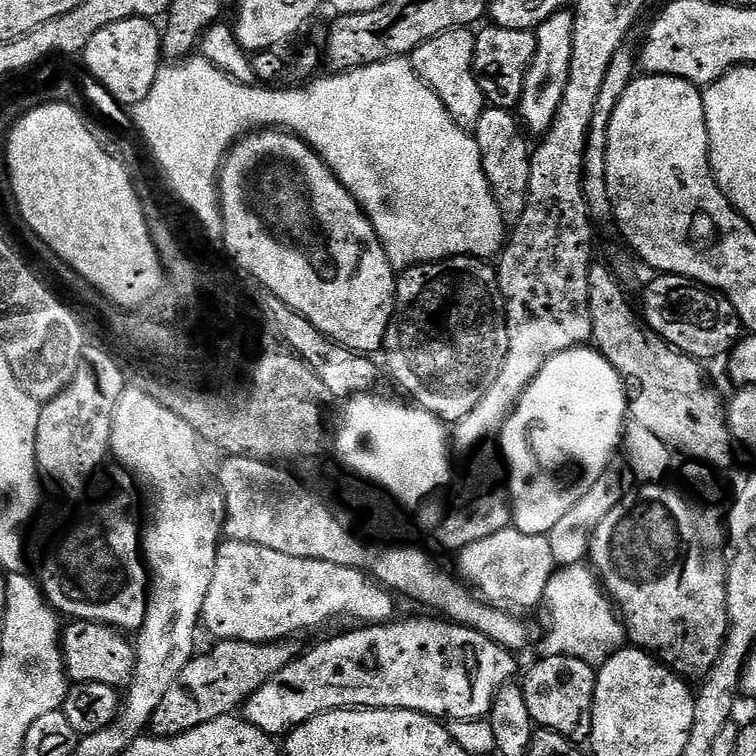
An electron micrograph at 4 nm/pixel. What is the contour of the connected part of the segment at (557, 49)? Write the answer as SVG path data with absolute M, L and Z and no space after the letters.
M565 10L546 18L534 30L536 49L534 58L528 67L524 93L518 105L518 116L523 127L529 133L543 134L550 130L554 114L558 114L558 105L562 102L562 93L566 91L566 78L570 70L570 50L572 49L573 13Z

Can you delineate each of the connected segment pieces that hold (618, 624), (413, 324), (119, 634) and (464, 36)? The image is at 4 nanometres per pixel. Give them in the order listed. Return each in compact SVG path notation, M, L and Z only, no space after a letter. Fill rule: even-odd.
M587 563L569 564L553 571L546 593L546 608L552 611L552 625L544 636L544 656L582 658L599 666L626 644L626 629L618 609L602 587L602 581Z
M450 256L447 260L403 269L396 281L396 308L384 335L382 357L388 363L389 374L405 392L403 395L413 396L419 407L442 422L455 422L470 414L482 394L486 394L490 382L494 382L506 358L508 319L496 277L497 269L488 264L491 263L475 256Z
M72 620L63 629L64 668L71 681L78 684L102 682L117 690L127 689L132 683L132 673L136 667L136 650L131 639L127 640L121 629L102 624L98 620Z
M455 28L430 38L430 42L415 48L410 57L412 69L427 82L434 94L438 94L438 98L442 98L442 106L446 106L450 118L470 133L475 133L478 118L482 118L486 107L482 86L478 86L476 71L472 68L475 45L476 37L469 29Z

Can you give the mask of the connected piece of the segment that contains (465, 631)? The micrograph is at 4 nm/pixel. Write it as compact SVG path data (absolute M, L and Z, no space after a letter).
M436 618L440 620L400 620L397 619L395 622L389 622L387 624L376 624L373 626L360 626L355 630L357 632L348 632L345 636L332 636L329 640L324 640L321 644L316 644L312 649L305 651L303 654L296 657L295 660L290 661L288 665L284 667L282 671L278 674L274 674L274 678L270 678L270 682L266 682L263 684L260 689L253 694L253 696L244 701L242 705L242 716L243 719L249 720L254 726L258 726L258 730L262 730L265 734L273 738L283 738L288 735L288 733L294 731L298 726L302 726L306 723L310 718L314 718L315 716L321 716L323 712L333 712L334 710L338 710L339 708L401 708L402 710L410 710L411 712L421 712L424 716L431 716L441 722L451 722L454 720L483 720L487 717L488 713L492 711L493 706L496 705L496 697L503 692L504 687L508 684L513 683L517 679L516 677L516 660L511 651L509 649L503 648L498 642L494 642L490 638L486 638L481 632L476 631L475 628L465 628L464 625L458 624L455 622L449 622L444 618Z

